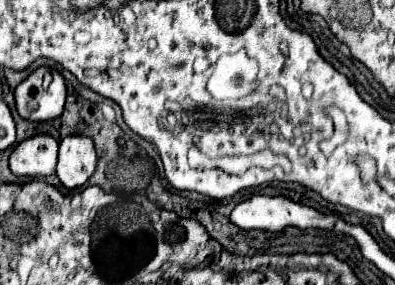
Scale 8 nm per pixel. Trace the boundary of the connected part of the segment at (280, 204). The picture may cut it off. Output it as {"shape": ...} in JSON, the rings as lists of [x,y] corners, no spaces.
{"shape":[[[253,195],[251,199],[239,203],[229,215],[229,221],[243,231],[259,229],[259,231],[271,231],[271,233],[281,233],[287,227],[297,227],[302,230],[309,228],[333,229],[337,218],[339,217],[335,214],[320,213],[312,207],[295,203],[285,197],[267,197],[267,195]]]}

